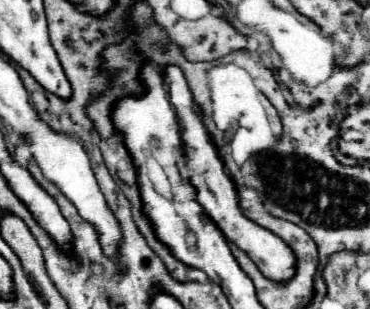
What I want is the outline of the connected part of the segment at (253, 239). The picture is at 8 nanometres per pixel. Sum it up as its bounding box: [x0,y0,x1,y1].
[163,66,295,282]

